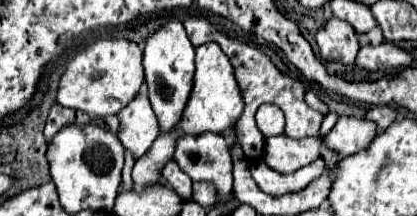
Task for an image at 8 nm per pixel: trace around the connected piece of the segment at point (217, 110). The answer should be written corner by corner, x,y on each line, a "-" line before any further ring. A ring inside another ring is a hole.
216,42
210,44
202,44
196,48
196,74
194,74
194,86
188,98
188,104
182,112
182,118
176,126
176,132
172,134
160,134
154,144
158,148
158,172
162,170
162,166
172,160
174,156
174,148
176,148
176,138
178,134
204,134
204,132
224,132
226,128
232,128
232,124
238,120
238,114
242,114
242,98
238,94
238,84
234,82
234,72
230,66
230,60
226,58
226,54
222,54
222,50
218,48
-
166,136
170,140
174,140
174,146
166,146

